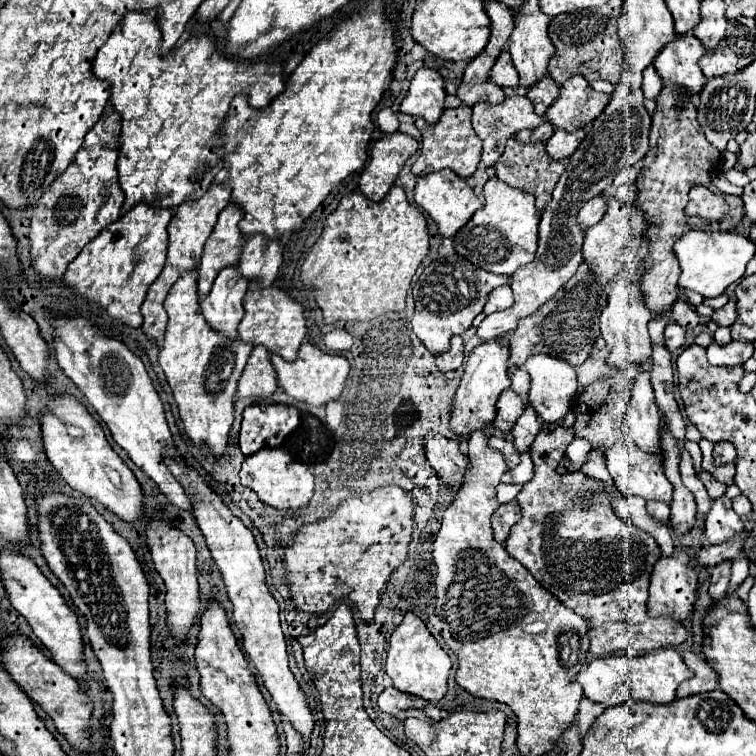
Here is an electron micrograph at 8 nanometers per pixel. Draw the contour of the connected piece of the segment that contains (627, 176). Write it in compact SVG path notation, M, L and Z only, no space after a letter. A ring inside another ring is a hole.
M623 168L617 176L615 176L615 180L613 180L613 188L619 188L621 184L629 184L629 182L635 182L637 180L637 170L635 168Z

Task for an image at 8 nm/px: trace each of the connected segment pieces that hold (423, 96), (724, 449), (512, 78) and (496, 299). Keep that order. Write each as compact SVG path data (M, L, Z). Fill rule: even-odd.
M419 68L399 110L409 116L423 116L429 124L435 124L445 110L445 96L441 74L431 68Z
M717 442L713 458L715 458L715 466L733 462L735 460L735 448L733 448L733 444L729 444L729 442Z
M507 48L499 54L499 60L493 64L489 80L503 86L503 88L505 86L519 86L519 76L517 76L517 70L511 62L511 56L509 56Z
M509 284L501 286L501 288L495 288L491 294L489 294L489 300L483 308L483 314L491 314L491 312L497 312L497 310L505 310L513 304L513 294L511 294L511 288Z

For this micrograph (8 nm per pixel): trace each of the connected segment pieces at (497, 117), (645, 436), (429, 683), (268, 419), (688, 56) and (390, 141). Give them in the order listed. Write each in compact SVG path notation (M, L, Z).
M509 96L501 104L489 104L489 102L475 104L473 106L473 130L477 132L477 136L483 142L483 154L481 154L483 162L487 166L493 166L499 160L499 156L503 154L505 140L509 136L515 136L523 128L535 128L541 122L543 118L533 112L533 104L527 96Z
M639 372L631 386L631 406L627 414L631 440L645 452L661 452L661 416L655 404L655 394L651 386L651 374Z
M413 612L403 616L403 622L393 630L389 638L389 650L385 660L385 672L393 680L393 686L401 692L425 698L429 702L439 702L447 692L447 678L451 670L451 658L427 630L425 622Z
M283 404L249 406L243 412L239 448L245 456L263 448L279 448L283 440L297 428L299 410Z
M689 32L689 36L677 36L673 42L669 42L655 56L653 66L665 84L679 84L689 94L695 94L707 82L697 64L703 54L705 46Z
M405 132L385 134L381 140L377 140L371 148L369 164L363 168L359 180L359 190L365 194L365 198L379 202L389 192L399 170L407 158L417 152L417 148L419 142Z

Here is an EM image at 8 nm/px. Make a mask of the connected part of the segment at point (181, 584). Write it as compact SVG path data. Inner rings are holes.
M157 520L147 526L147 542L149 542L149 550L151 550L151 558L155 562L155 568L167 586L165 628L171 638L185 642L195 620L201 618L199 584L197 584L197 570L195 570L195 546L189 536L185 536L183 532L171 528L165 522L157 522Z

